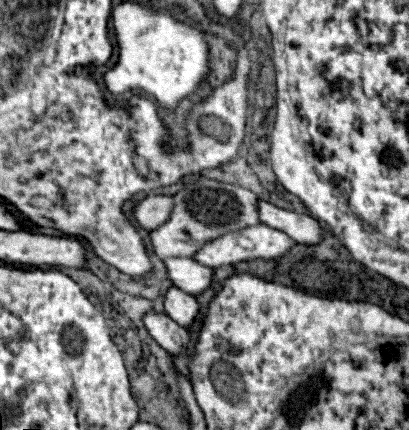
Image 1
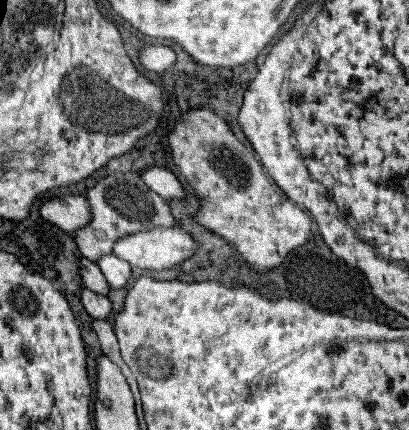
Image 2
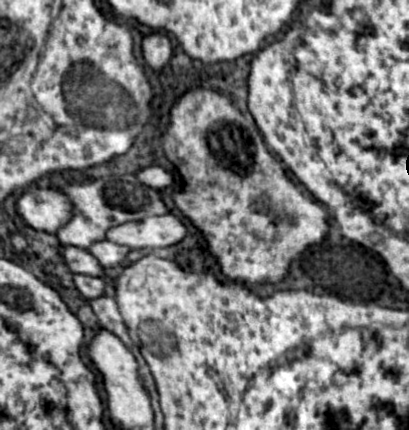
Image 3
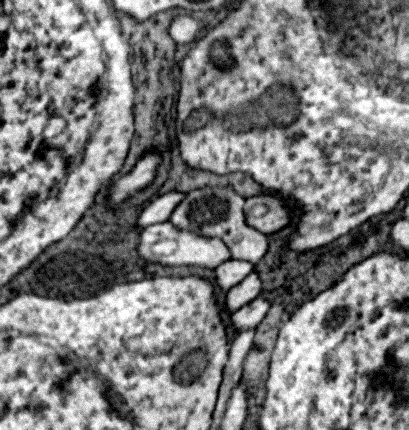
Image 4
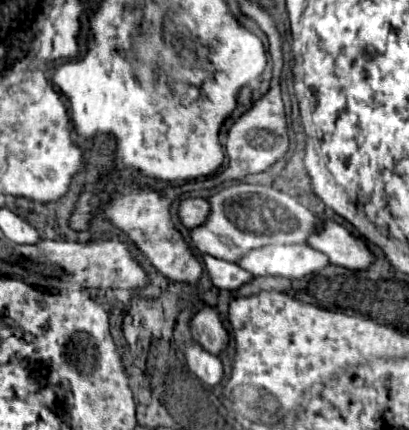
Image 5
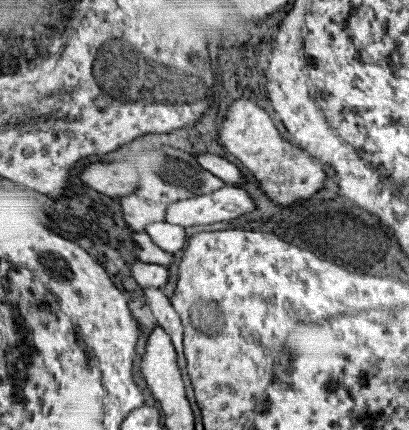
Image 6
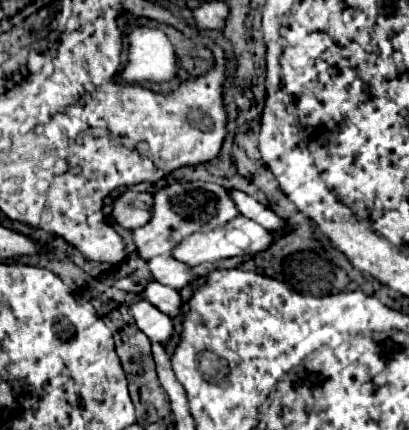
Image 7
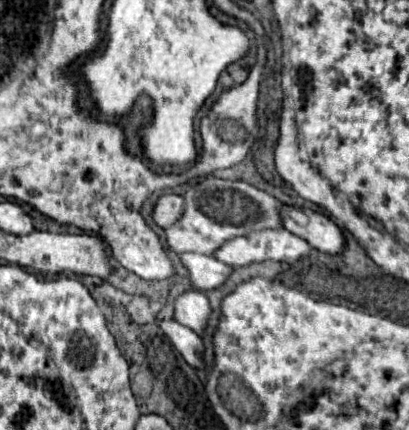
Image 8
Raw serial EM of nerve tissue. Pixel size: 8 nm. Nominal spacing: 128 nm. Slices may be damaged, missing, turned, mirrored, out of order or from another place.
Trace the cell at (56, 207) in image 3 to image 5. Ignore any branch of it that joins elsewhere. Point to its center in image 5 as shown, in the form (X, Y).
(193, 213)

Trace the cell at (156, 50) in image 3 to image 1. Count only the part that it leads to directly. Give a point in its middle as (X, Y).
(226, 4)

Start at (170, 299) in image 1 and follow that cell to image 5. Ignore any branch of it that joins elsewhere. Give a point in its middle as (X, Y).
(206, 326)

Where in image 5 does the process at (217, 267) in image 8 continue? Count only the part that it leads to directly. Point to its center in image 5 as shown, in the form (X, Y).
(223, 275)

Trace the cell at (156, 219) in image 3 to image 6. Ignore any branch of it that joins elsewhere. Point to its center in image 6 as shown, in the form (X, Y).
(227, 204)

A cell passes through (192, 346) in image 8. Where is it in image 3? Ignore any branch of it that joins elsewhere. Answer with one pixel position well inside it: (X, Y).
(92, 287)

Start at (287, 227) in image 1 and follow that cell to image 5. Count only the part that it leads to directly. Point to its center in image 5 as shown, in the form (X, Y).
(343, 250)

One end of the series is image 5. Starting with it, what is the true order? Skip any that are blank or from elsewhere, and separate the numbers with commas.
5, 8, 1, 7, 4, 6, 2, 3

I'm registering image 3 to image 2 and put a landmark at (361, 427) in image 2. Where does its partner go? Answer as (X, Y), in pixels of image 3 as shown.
(374, 420)

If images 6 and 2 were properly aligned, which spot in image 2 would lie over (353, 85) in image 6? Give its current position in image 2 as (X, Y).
(333, 124)

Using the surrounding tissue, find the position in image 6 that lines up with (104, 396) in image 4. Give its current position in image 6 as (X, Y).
(302, 360)

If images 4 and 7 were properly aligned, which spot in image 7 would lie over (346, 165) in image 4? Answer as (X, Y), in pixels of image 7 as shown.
(42, 169)

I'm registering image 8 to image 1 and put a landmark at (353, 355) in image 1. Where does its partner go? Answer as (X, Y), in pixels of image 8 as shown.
(355, 353)

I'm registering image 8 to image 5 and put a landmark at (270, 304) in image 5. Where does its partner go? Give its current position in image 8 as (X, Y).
(277, 301)

